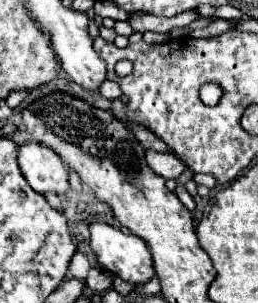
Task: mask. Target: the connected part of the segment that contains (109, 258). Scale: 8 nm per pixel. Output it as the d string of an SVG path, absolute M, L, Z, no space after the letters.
M103 221L91 223L89 231L91 231L89 245L91 245L91 249L93 249L95 257L97 257L97 263L103 269L107 269L113 275L119 275L121 279L125 279L129 283L135 283L135 285L143 285L143 283L147 283L155 275L149 247L137 235L125 235L121 229L113 227L109 223L103 223Z

